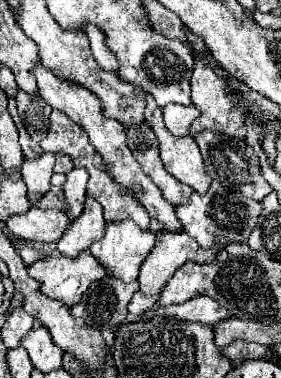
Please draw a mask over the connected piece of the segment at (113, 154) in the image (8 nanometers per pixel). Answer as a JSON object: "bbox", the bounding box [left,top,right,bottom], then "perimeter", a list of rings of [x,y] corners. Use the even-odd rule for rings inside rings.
{"bbox":[34,64,182,232],"perimeter":[[[36,64],[34,66],[34,76],[36,76],[36,84],[38,84],[38,94],[52,106],[52,108],[58,108],[62,110],[70,120],[74,120],[78,126],[82,126],[86,130],[86,134],[90,136],[90,144],[100,152],[102,160],[108,164],[108,170],[110,174],[126,188],[130,188],[136,198],[140,200],[140,204],[148,210],[148,214],[152,218],[158,218],[164,228],[162,231],[167,232],[180,232],[182,226],[178,220],[176,220],[176,214],[174,214],[174,206],[168,204],[160,192],[160,188],[156,188],[156,184],[152,180],[148,180],[148,174],[142,172],[140,164],[136,164],[136,158],[132,156],[130,148],[126,146],[126,130],[120,122],[116,120],[110,120],[104,116],[102,112],[102,102],[100,98],[96,98],[96,94],[92,96],[92,92],[76,82],[70,82],[70,80],[64,80],[64,78],[58,78],[52,70],[44,68],[42,64]]]}

